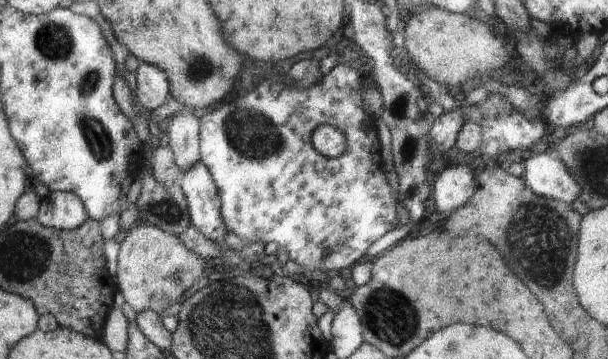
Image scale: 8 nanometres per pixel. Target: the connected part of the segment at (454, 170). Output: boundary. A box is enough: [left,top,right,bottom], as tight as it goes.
[430,164,475,212]

